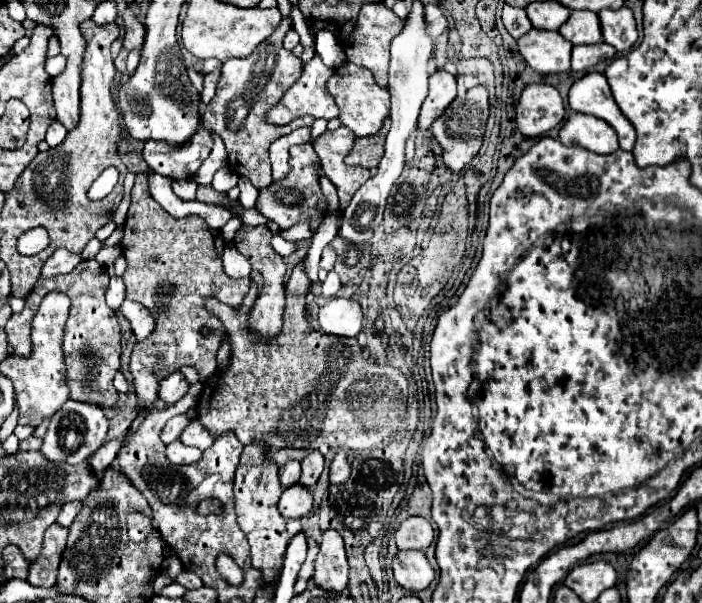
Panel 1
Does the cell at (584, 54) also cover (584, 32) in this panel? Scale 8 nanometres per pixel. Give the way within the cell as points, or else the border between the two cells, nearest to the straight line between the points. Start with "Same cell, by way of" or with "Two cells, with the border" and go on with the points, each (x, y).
Two cells, with the border (574, 46), (598, 43), (602, 40)

